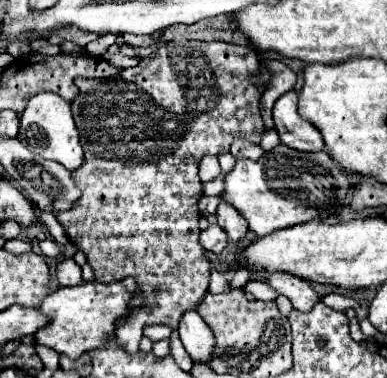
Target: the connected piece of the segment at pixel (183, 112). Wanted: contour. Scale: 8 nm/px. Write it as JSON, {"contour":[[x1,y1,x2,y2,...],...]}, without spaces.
{"contour":[[182,39,182,41,162,43,152,57,140,59,140,63,136,67,126,67,112,79,76,79,80,95,72,101,72,113,74,113,76,127,80,131,80,143,84,147,86,161,82,163,82,167,72,171,72,179,74,179,76,187,82,191,82,197,72,205,70,211,58,211,54,215,62,223,62,227,66,229,66,235,70,237,70,241,78,249,82,249,86,253,88,265,92,267,96,281,110,283,110,281,122,281,126,277,136,279,136,285,138,285,140,293,134,295,134,299,132,299,134,311,130,311,128,315,124,315,124,317,120,317,116,321,118,343,132,355,138,351,144,325,164,323,164,325,176,329,182,313,186,309,190,309,190,307,196,307,202,301,202,297,208,293,210,261,206,259,206,251,198,243,198,233,200,233,200,229,198,229,198,217,200,217,198,199,202,197,202,183,198,179,198,163,202,161,204,155,228,153,232,139,238,137,238,135,250,139,252,143,260,143,264,121,262,121,262,115,258,111,258,103,260,103,262,93,258,89,258,83,254,83,254,79,260,75,258,67,260,67,258,53,254,49,250,49,250,47,232,45,232,43,220,43,220,41,204,43,204,41,186,41,186,39]]}

